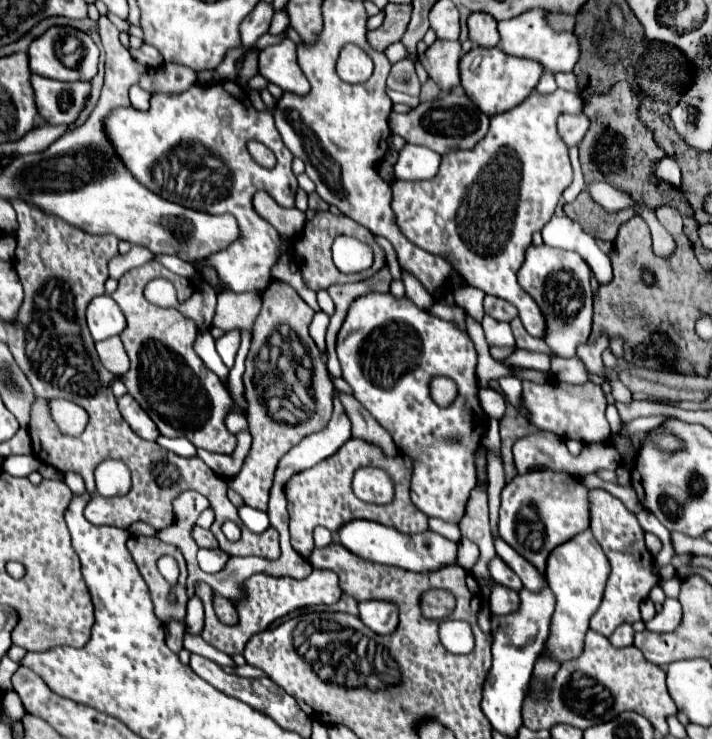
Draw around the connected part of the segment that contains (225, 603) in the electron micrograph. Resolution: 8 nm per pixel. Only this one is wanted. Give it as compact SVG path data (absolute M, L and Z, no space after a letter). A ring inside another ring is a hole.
M214 591L214 611L216 611L216 615L220 617L220 621L225 624L234 625L238 621L236 609L234 609L232 601L226 599L226 597L222 597L222 595L216 593L216 591Z

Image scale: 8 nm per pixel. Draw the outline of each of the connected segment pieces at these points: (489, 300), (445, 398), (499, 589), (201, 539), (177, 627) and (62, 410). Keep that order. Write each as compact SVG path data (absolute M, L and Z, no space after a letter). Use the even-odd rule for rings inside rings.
M486 295L486 301L484 301L484 311L494 317L494 319L500 319L500 321L512 321L518 311L514 305L510 305L508 301L504 299L498 299L498 297L492 297L492 295Z
M448 379L432 381L432 399L438 405L450 405L454 397L456 397L456 385L452 385L452 381Z
M494 583L492 593L490 593L490 607L492 607L492 613L494 613L494 615L502 615L502 613L516 611L519 603L518 592L508 591L508 589L504 589L502 585L496 585L496 583Z
M194 527L192 535L194 535L194 539L196 539L198 547L210 547L210 549L218 547L218 541L216 541L216 537L214 537L214 535L212 535L212 531L208 531L208 529Z
M170 619L170 623L166 625L166 633L168 633L168 647L178 653L182 649L182 639L184 639L184 633L186 633L186 627L184 627L184 621L176 621L176 619Z
M52 401L52 417L66 435L80 435L88 423L88 413L70 401Z

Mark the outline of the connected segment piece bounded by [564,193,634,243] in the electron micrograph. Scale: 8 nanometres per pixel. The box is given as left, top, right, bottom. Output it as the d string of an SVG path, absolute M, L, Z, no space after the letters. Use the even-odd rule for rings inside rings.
M582 193L576 201L564 205L564 211L572 221L580 223L580 227L588 235L592 235L594 239L610 241L610 243L616 239L618 227L634 215L632 211L622 211L622 213L610 215L610 213L602 211L596 203L592 203L592 199L586 193Z

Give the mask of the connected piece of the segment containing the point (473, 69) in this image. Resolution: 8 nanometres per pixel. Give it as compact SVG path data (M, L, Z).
M472 47L460 59L462 87L464 87L466 95L478 105L478 109L484 111L488 117L504 113L516 105L520 105L532 93L532 89L538 85L542 71L544 71L544 67L538 61L506 55L498 47L490 47L490 49Z

